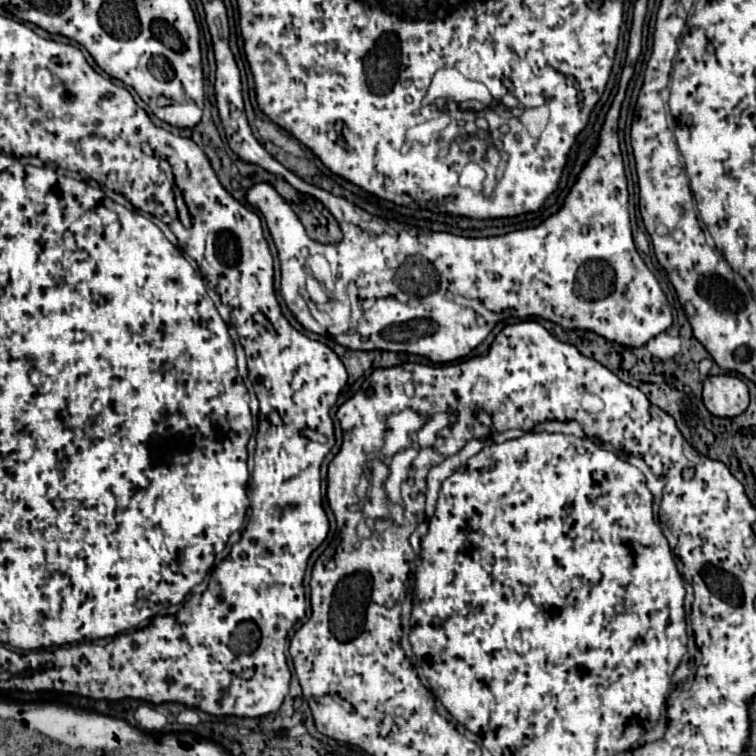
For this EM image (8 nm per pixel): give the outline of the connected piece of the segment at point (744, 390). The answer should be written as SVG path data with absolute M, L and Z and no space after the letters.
M708 376L702 390L704 406L714 416L736 416L748 408L748 386L736 376Z

